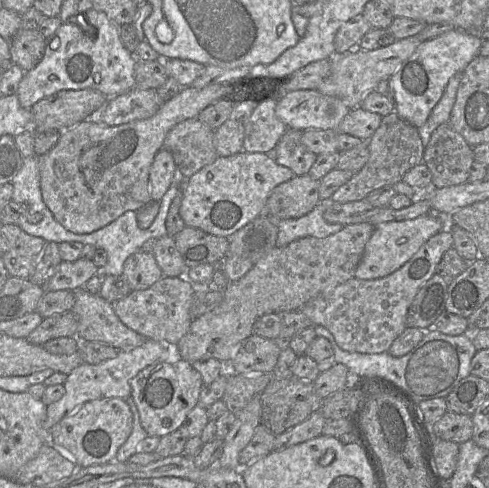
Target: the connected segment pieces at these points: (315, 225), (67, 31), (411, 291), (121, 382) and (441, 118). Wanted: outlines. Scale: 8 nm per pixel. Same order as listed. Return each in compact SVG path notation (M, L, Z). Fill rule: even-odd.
M330 200L320 202L307 214L292 219L276 220L278 236L276 246L285 246L290 242L303 237L324 238L340 231L342 224L328 223L324 219L324 212Z
M94 8L86 11L81 18L82 21L87 21L95 28L95 35L86 34L76 23L62 22L55 34L46 38L46 48L42 60L33 69L24 72L19 83L16 95L23 108L30 109L39 100L62 90L94 89L110 98L135 87L135 66L138 59L123 46L119 37L119 26L112 22L104 12Z
M443 229L429 238L399 269L378 279L351 278L318 294L298 310L316 325L331 332L338 346L347 352L388 352L393 341L406 329L408 309L419 289L436 274L444 253L453 247L453 234Z
M148 339L141 346L129 350L119 350L116 357L98 364L82 362L67 375L63 384L65 387L63 397L47 405L45 428L50 432L53 425L88 401L112 397L126 399L131 395L131 379L148 365L168 359L170 353L171 348L165 343Z
M457 73L449 79L440 100L432 109L427 121L418 128L424 147L428 144L433 131L439 125L449 122L461 78L462 73Z

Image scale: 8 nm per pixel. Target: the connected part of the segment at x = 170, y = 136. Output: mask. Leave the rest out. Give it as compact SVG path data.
M197 117L176 124L166 135L164 147L171 152L178 172L189 179L217 157L214 130Z

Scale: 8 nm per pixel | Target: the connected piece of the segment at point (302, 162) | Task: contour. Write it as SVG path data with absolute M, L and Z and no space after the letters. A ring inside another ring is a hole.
M288 128L272 152L278 164L290 168L297 176L306 175L317 158L302 144L302 134L301 130Z

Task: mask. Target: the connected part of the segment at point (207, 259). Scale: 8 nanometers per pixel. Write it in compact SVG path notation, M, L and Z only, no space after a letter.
M185 226L174 236L177 250L187 268L202 264L220 265L229 250L229 239Z

